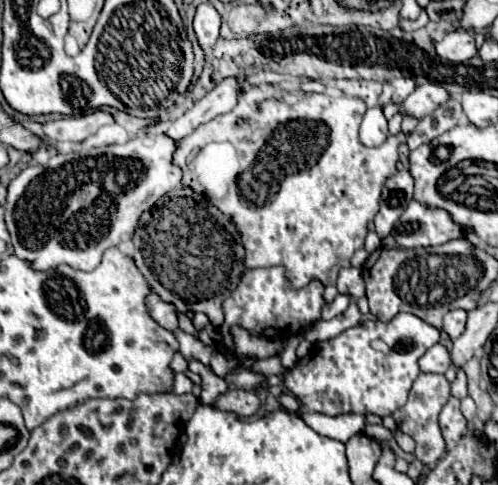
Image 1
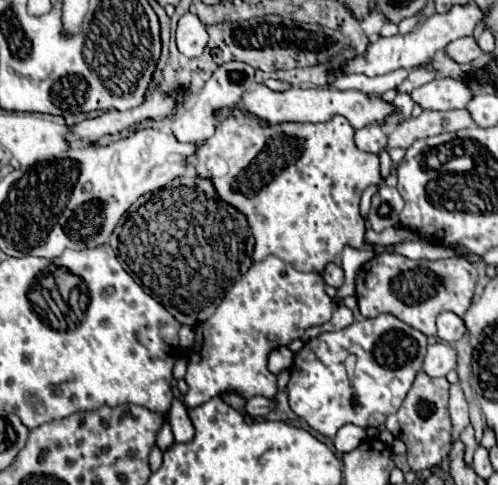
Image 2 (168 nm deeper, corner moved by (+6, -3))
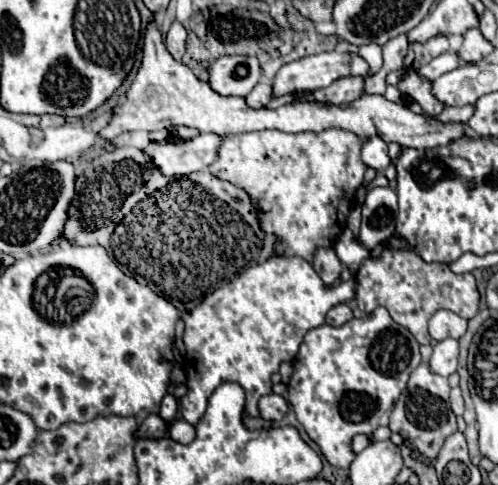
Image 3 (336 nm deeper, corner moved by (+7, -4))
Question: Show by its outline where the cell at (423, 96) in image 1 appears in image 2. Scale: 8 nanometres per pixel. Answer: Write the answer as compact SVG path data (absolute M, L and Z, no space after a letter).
M437 78L411 92L415 104L425 110L465 108L473 98L473 90L455 78Z

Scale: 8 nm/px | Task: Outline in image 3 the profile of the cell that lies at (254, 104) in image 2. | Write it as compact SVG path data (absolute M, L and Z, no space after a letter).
M152 23L146 29L144 37L144 57L142 67L136 75L136 81L130 87L130 99L122 105L116 115L112 115L108 127L104 127L98 137L114 139L124 131L160 131L170 129L174 125L194 127L200 133L246 133L246 131L262 131L262 129L278 129L286 133L302 133L302 131L324 131L330 127L340 127L356 133L360 139L378 135L386 143L396 141L402 147L414 149L432 149L438 145L448 145L448 141L464 135L462 125L456 123L438 123L426 115L412 113L404 103L392 103L384 95L368 95L360 97L360 101L352 101L352 105L312 105L312 101L296 101L286 103L278 109L252 109L248 107L244 97L222 97L210 89L210 85L198 79L192 69L184 63L178 63L166 49L160 39L158 27Z

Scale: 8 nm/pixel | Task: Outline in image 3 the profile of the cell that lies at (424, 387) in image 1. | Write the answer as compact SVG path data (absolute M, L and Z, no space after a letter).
M420 363L408 381L408 387L402 391L400 399L396 401L396 407L390 415L390 431L400 433L414 451L418 451L424 459L434 461L444 445L444 441L456 433L456 415L450 409L450 385L446 377L440 377L436 373L430 373L426 363Z

